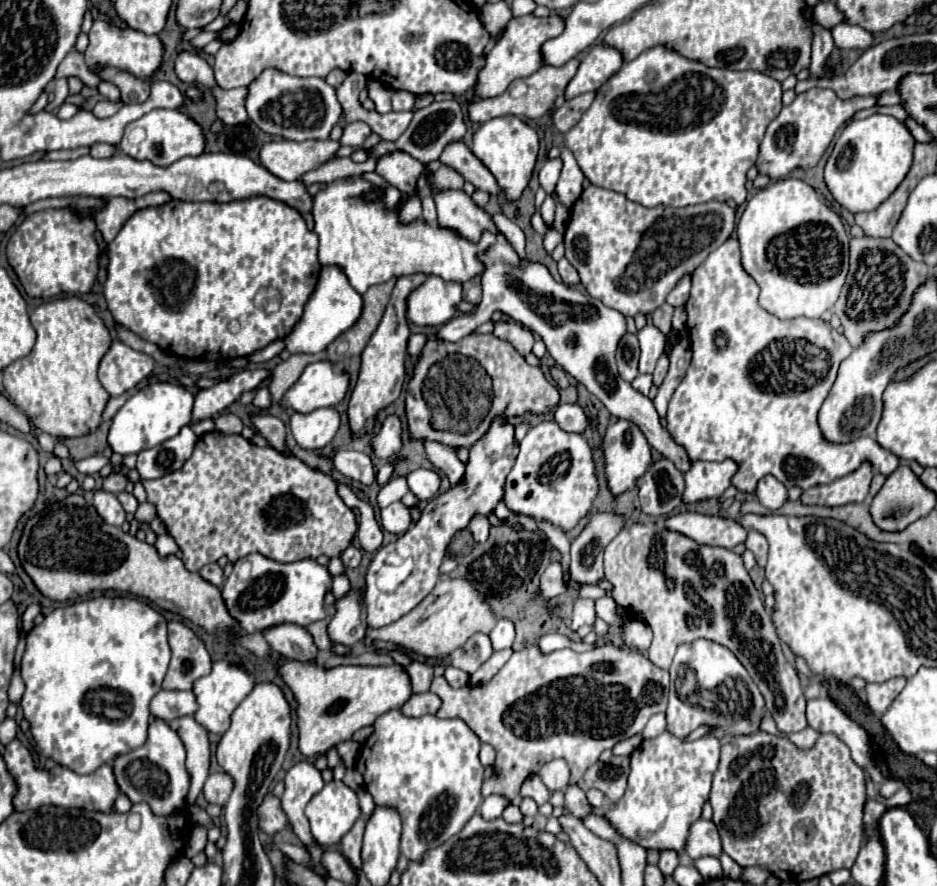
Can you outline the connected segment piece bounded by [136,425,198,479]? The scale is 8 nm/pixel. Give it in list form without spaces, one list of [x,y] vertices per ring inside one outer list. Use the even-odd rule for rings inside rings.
[[[186,425],[176,437],[138,453],[136,471],[144,479],[158,479],[172,471],[178,471],[192,455],[198,435]]]

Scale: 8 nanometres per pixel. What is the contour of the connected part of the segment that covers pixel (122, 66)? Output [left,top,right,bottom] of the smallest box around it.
[84,19,162,79]

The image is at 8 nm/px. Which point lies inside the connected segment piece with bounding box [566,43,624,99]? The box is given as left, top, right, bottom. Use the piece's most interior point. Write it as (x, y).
(601, 61)

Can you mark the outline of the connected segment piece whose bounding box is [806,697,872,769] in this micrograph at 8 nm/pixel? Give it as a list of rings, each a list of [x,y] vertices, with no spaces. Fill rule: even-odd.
[[[830,697],[810,699],[806,707],[806,717],[812,729],[838,735],[850,747],[854,761],[862,769],[872,762],[872,744],[868,733],[856,721],[852,721]]]

